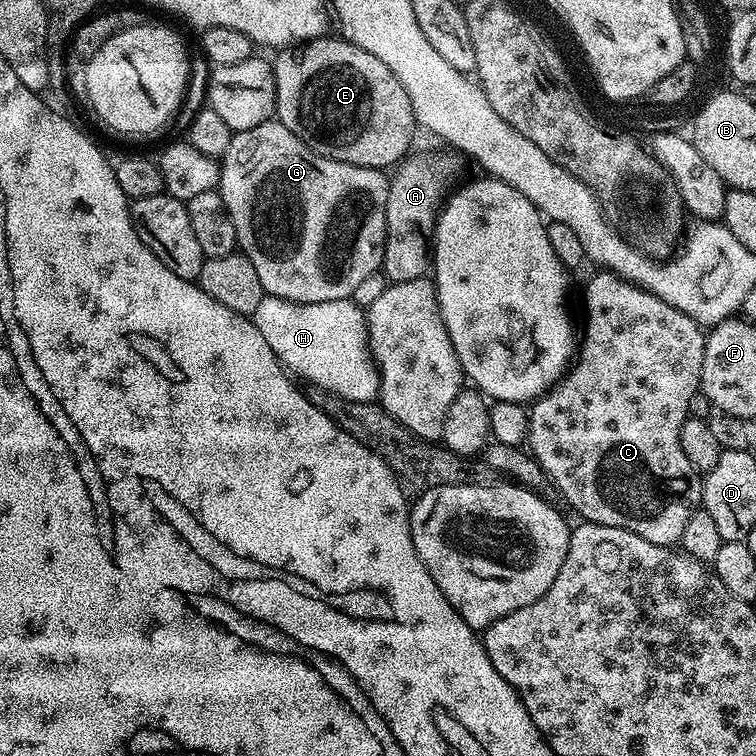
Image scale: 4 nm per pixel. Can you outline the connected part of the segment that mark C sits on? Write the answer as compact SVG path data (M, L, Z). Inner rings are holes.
M600 270L595 274L597 276L584 288L584 336L582 332L582 339L578 344L578 355L563 378L531 405L528 413L526 444L536 461L542 466L544 473L548 475L554 488L556 484L557 490L564 495L565 502L587 523L618 526L622 530L630 530L634 534L646 538L646 542L672 546L679 541L690 514L698 504L698 474L690 466L686 454L682 454L680 427L682 422L689 417L690 398L694 398L694 394L700 391L700 375L702 374L706 336L701 325L696 324L689 316L682 314L674 306L662 302L662 298L654 298L654 294L636 287L635 284L621 279L620 276L613 275L612 272Z

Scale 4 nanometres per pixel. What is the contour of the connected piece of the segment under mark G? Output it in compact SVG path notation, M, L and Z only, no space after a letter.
M275 118L262 122L262 126L254 126L250 130L242 130L235 133L222 157L220 164L220 182L218 191L230 218L234 222L236 242L239 251L250 262L254 262L254 270L258 273L258 282L262 282L265 293L278 298L286 298L290 302L302 302L303 304L317 304L318 302L334 302L335 300L347 300L354 294L358 285L368 275L381 271L384 263L384 239L386 238L386 198L388 197L389 177L378 168L363 168L362 166L350 166L346 162L331 160L320 156L302 138L298 138L282 122Z

